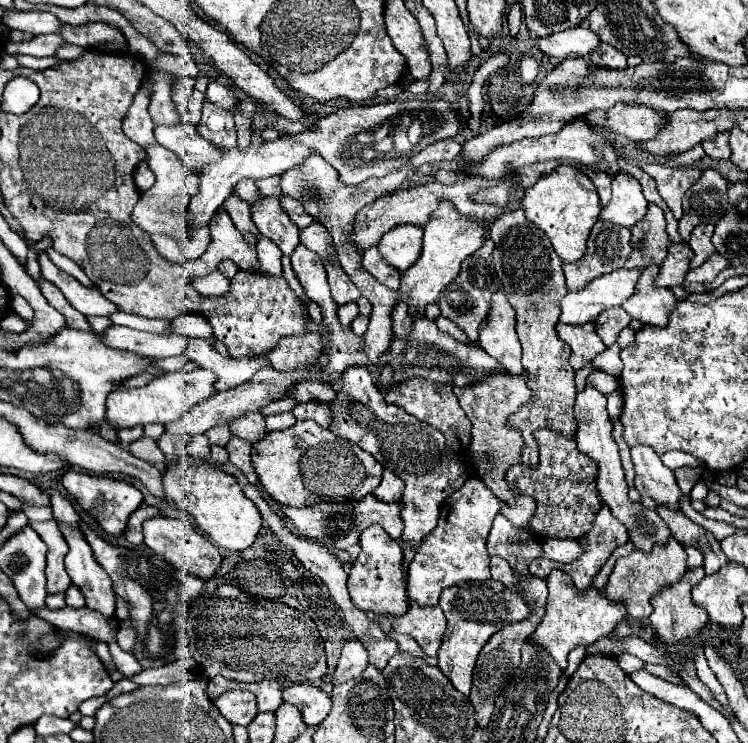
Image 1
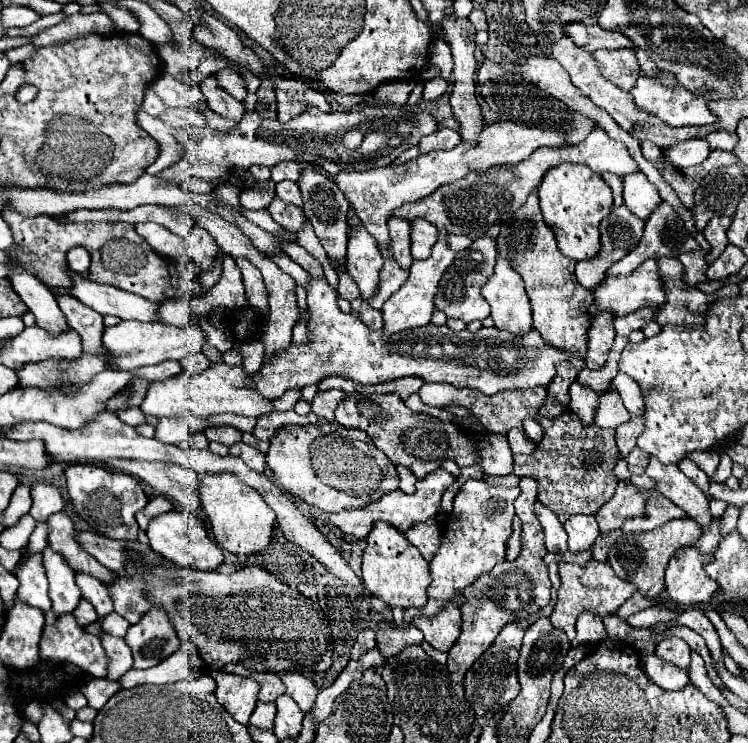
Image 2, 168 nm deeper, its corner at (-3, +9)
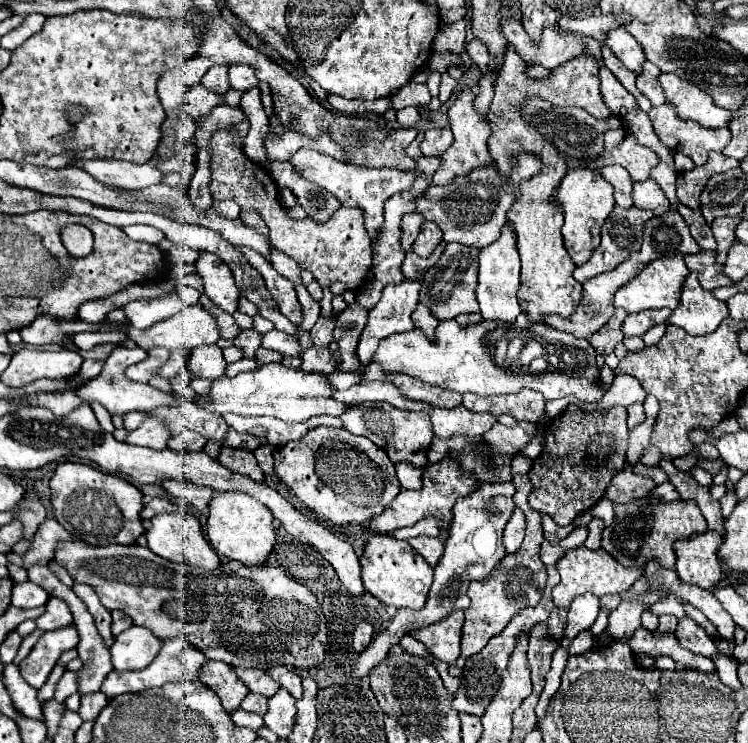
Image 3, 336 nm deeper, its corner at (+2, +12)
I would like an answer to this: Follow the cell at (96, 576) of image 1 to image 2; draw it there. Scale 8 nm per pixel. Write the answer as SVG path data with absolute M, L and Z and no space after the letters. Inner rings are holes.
M77 573L77 587L81 589L83 599L93 605L99 619L107 617L113 611L113 603L109 599L107 587L99 579L95 579L91 575L85 575L85 573Z

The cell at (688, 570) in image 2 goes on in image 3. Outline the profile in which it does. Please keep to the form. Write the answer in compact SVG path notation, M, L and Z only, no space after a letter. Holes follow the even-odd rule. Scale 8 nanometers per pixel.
M702 532L676 540L674 570L680 576L680 582L690 582L700 588L714 588L722 578L718 560L720 542L722 536L716 532Z

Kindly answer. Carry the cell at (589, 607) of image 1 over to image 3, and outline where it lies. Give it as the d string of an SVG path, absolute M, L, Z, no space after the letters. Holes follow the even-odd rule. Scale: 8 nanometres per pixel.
M584 546L576 548L576 550L568 550L556 562L556 570L560 572L562 580L552 590L552 598L554 598L554 606L556 608L564 608L564 610L570 608L570 604L572 604L576 594L590 592L590 594L596 594L598 598L604 596L604 594L620 594L644 574L644 568L636 568L636 566L624 568L622 564L616 564L616 560L604 548L592 552L592 550L584 548Z

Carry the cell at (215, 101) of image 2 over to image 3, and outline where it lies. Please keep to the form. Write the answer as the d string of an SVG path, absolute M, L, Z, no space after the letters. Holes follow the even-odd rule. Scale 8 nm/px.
M212 66L212 68L204 74L202 84L204 84L208 90L224 96L224 94L230 90L230 86L228 86L228 68L226 68L226 66Z

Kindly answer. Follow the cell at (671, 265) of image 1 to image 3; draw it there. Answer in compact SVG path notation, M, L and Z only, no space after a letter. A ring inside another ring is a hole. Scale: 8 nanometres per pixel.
M700 250L698 254L684 256L688 270L698 272L700 286L704 290L712 290L718 286L730 286L732 280L722 274L722 266L716 262L716 254L712 250Z

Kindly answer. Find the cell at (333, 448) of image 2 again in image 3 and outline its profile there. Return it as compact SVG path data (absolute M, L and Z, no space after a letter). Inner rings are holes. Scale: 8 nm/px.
M318 426L306 432L304 438L276 448L274 470L310 510L332 524L364 524L378 516L400 492L394 464L386 452L346 428Z

